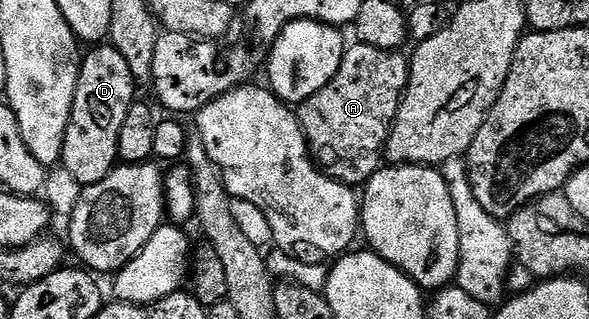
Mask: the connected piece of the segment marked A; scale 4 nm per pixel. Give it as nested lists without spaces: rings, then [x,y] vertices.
[[[359,42],[351,43],[344,51],[334,78],[322,90],[299,103],[298,119],[308,151],[317,160],[317,167],[332,180],[341,180],[349,186],[364,186],[378,170],[388,131],[408,87],[410,64],[402,55]]]

